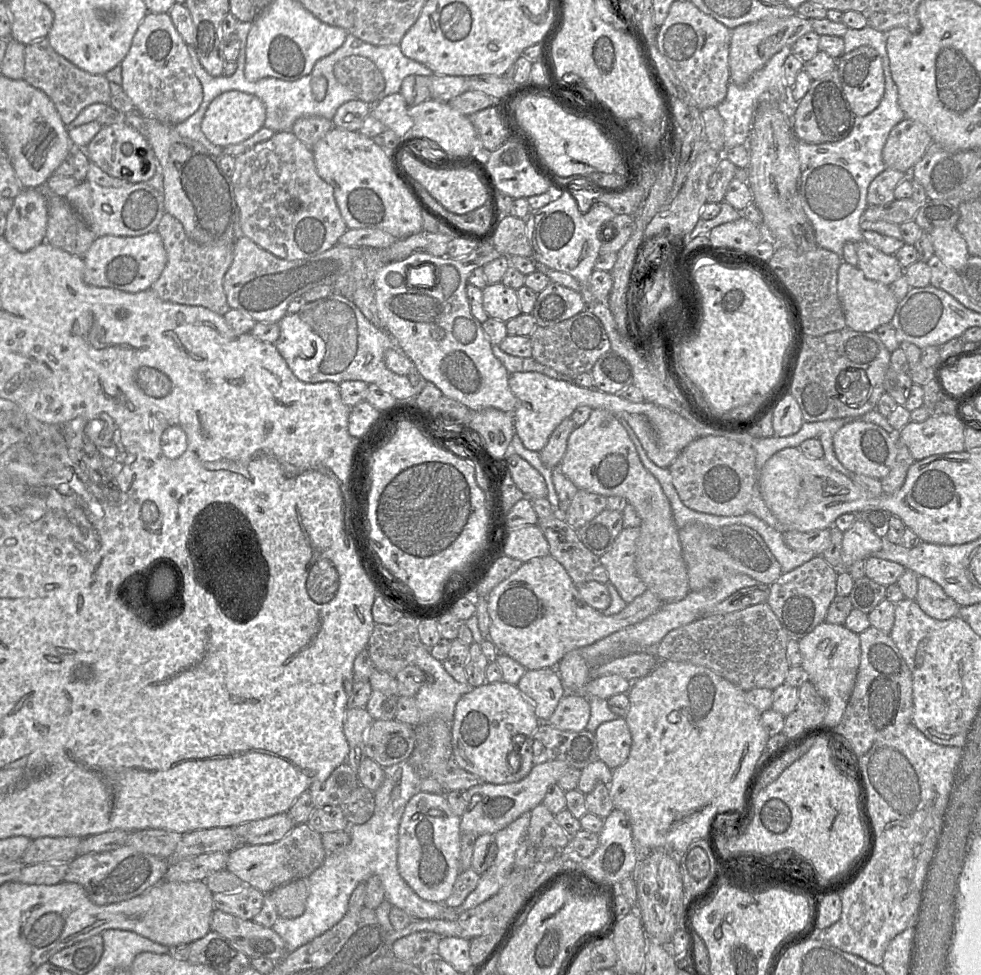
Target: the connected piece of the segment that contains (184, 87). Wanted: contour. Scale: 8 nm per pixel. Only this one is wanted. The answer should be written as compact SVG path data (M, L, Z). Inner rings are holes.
M152 13L140 23L130 50L121 62L122 89L144 118L175 126L192 116L203 99L202 85L193 70L188 45L169 13Z

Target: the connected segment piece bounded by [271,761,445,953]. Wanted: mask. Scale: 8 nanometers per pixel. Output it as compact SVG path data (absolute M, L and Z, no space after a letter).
M404 761L384 768L385 777L381 786L374 792L375 809L372 817L362 825L351 825L348 829L351 841L341 851L327 853L322 865L307 878L308 898L304 913L294 919L279 917L271 927L286 943L287 953L307 944L335 926L348 912L351 894L360 883L367 883L371 876L378 876L385 890L385 900L392 906L405 911L413 920L443 919L445 903L429 902L421 899L404 881L398 871L398 838L399 827L409 800L417 792L421 782L421 775L409 761Z

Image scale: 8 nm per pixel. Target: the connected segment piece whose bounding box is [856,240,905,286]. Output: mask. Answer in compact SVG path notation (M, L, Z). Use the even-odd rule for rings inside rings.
M862 240L856 243L857 268L866 278L890 286L904 275L904 270L894 255L886 255Z

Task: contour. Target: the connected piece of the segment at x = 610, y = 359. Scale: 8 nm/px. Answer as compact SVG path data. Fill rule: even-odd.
M612 350L600 356L591 370L591 375L593 388L610 394L617 394L633 384L629 363Z

